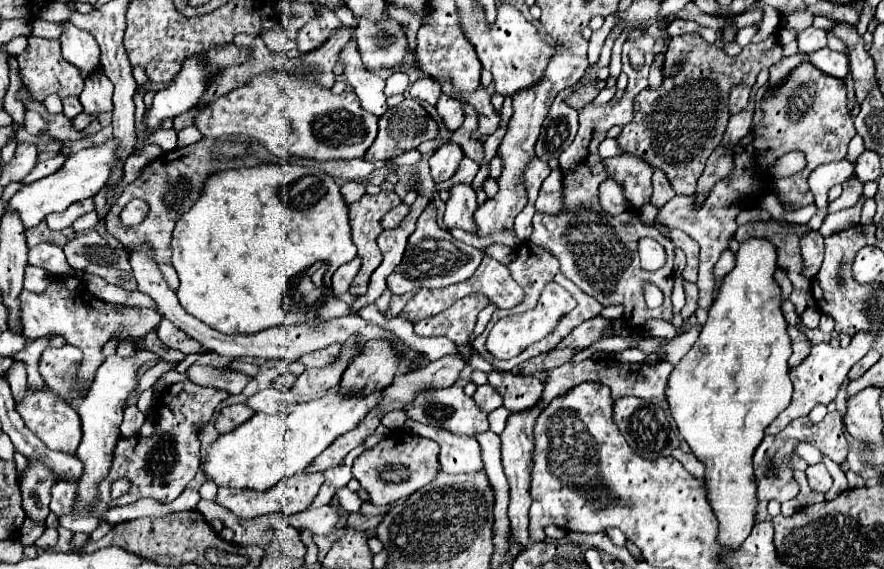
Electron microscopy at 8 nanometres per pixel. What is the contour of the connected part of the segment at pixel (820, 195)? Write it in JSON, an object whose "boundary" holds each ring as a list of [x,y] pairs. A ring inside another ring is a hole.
{"boundary":[[[839,160],[839,162],[829,162],[829,164],[819,166],[809,176],[809,186],[815,196],[815,206],[817,206],[817,214],[807,224],[811,230],[819,230],[825,220],[825,212],[829,206],[829,200],[827,200],[829,188],[835,184],[843,184],[851,176],[851,172],[853,172],[851,164],[847,160]]]}

